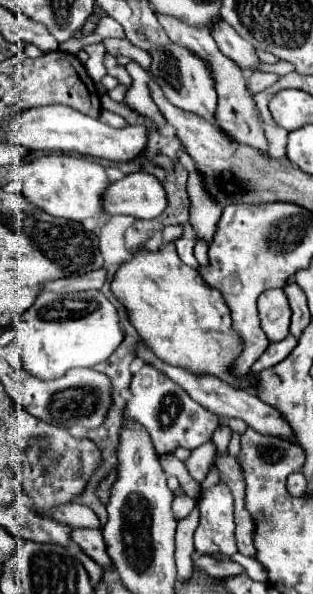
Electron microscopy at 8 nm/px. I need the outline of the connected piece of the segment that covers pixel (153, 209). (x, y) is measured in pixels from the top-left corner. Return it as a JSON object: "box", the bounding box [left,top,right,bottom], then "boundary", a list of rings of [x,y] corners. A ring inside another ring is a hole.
{"box":[105,172,167,218],"boundary":[[[133,172],[113,182],[105,192],[107,214],[127,214],[133,218],[157,218],[167,208],[167,192],[163,184],[147,174]]]}

